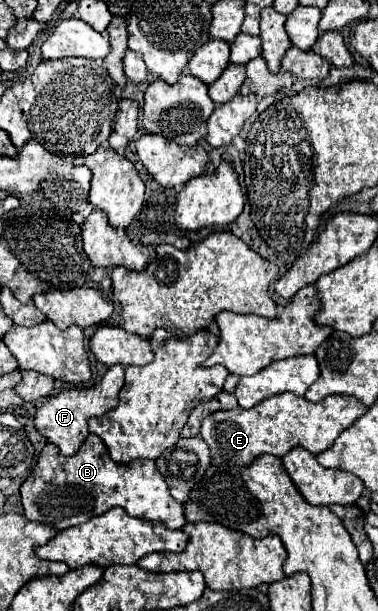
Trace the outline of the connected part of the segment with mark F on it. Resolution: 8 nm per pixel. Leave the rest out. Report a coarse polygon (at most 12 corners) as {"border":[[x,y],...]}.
{"border":[[111,367],[93,387],[51,395],[35,427],[61,455],[89,435],[87,421],[117,407],[125,369]]}

